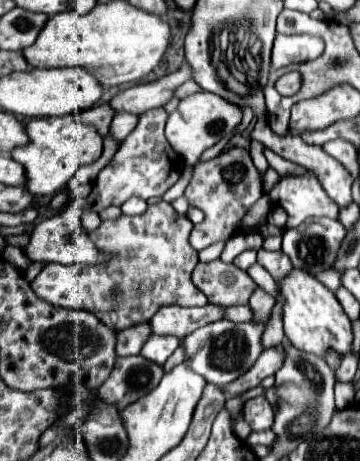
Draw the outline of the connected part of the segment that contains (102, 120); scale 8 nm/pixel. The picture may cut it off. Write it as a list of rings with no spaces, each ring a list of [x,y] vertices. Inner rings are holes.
[[[104,103],[104,105],[96,105],[92,109],[86,109],[86,111],[78,113],[78,117],[80,117],[82,123],[92,125],[100,135],[106,135],[108,133],[108,125],[110,125],[110,121],[114,117],[114,111],[110,109],[108,103]]]

